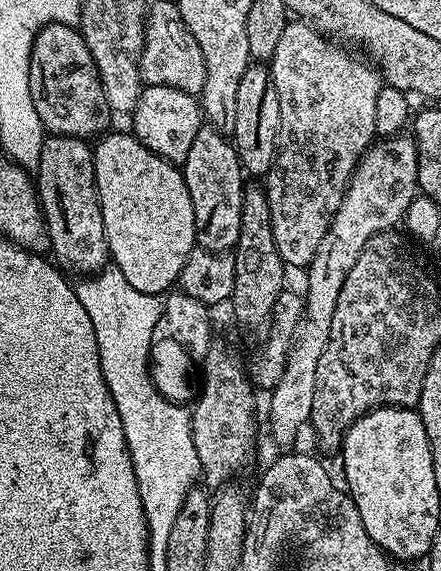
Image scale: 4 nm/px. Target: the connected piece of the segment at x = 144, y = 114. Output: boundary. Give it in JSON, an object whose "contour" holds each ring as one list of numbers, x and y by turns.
{"contour":[[146,84,143,87,132,119,134,119,132,135,148,150,152,150,160,158,169,160,175,166,181,166,184,158,188,158,192,141,204,126,202,106,195,97,184,94,184,90,159,84]]}

